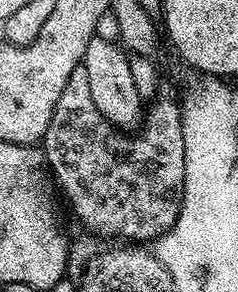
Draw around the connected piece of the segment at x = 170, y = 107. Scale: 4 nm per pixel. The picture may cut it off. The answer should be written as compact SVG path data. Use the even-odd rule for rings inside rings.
M84 66L77 67L75 73L67 77L67 85L63 85L63 94L59 101L55 101L51 125L47 125L47 133L43 140L43 158L64 202L65 199L69 202L69 207L77 214L78 221L91 234L106 235L109 239L130 239L133 242L130 244L145 245L145 242L148 244L157 240L160 235L166 235L175 225L181 212L181 194L185 184L183 121L180 106L176 102L173 104L169 99L163 99L154 102L149 107L150 111L148 108L143 126L133 133L138 135L122 133L105 120L99 109L95 109Z

